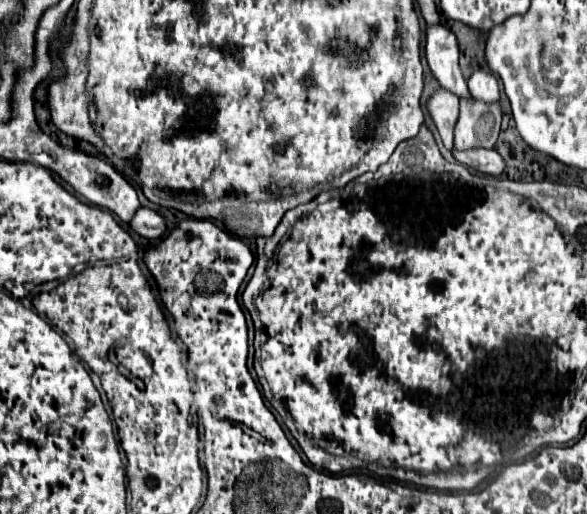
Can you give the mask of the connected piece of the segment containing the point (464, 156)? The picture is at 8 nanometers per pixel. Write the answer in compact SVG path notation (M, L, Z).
M452 148L454 158L468 166L474 168L482 174L490 174L490 176L498 176L504 170L504 160L496 150L486 150L486 148L476 148L476 150L456 150Z

